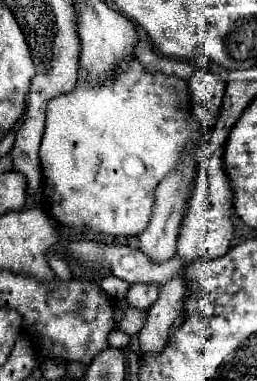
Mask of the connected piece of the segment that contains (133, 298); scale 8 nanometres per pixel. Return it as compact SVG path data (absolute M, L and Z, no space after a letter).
M134 283L130 285L126 299L130 307L146 311L158 299L158 285L156 283Z

